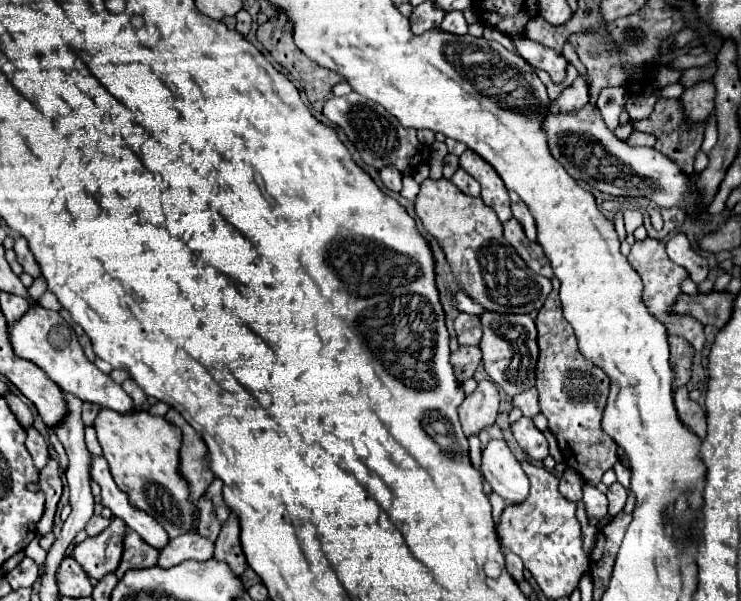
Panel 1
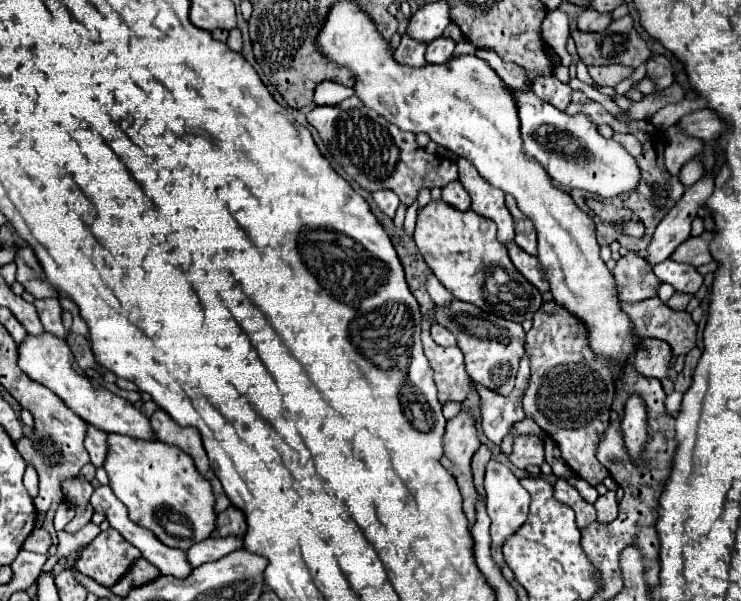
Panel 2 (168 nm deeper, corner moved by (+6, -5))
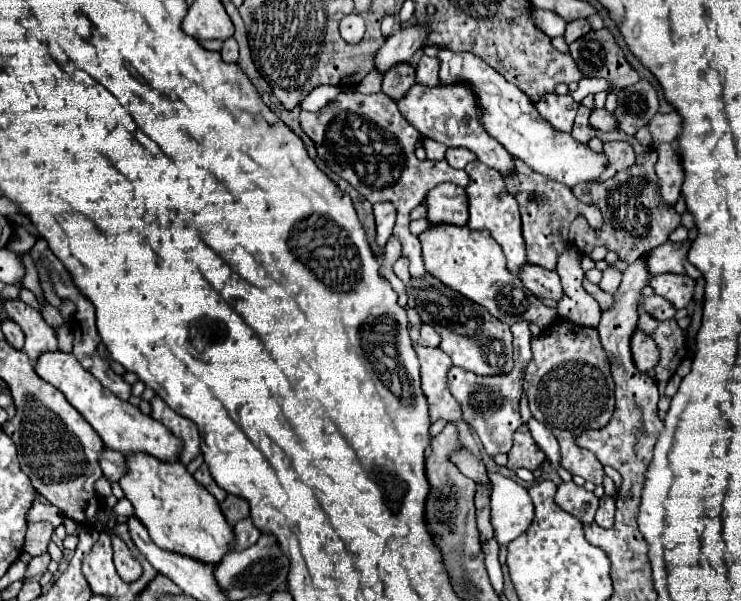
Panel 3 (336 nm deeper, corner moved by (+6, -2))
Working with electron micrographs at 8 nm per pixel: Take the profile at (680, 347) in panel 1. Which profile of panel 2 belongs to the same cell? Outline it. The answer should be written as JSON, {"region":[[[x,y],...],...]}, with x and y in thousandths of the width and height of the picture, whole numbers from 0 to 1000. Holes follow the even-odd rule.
{"region":[[[868,564],[868,581],[857,587],[854,607],[868,627],[895,631],[908,604],[908,581],[892,564]]]}

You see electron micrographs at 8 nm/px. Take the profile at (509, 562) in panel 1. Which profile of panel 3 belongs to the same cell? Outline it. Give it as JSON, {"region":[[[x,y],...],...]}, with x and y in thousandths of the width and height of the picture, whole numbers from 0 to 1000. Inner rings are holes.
{"region":[[[663,792],[663,872],[668,879],[668,899],[687,905],[719,869],[719,835],[711,812],[676,792]]]}

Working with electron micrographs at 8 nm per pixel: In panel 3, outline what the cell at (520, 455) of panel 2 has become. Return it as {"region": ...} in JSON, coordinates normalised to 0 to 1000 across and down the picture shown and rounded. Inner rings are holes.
{"region":[[[706,705],[695,725],[692,725],[692,745],[687,749],[687,769],[684,779],[687,782],[698,782],[698,779],[711,779],[717,785],[722,785],[735,765],[735,755],[730,752],[730,745],[722,739],[714,712]]]}

